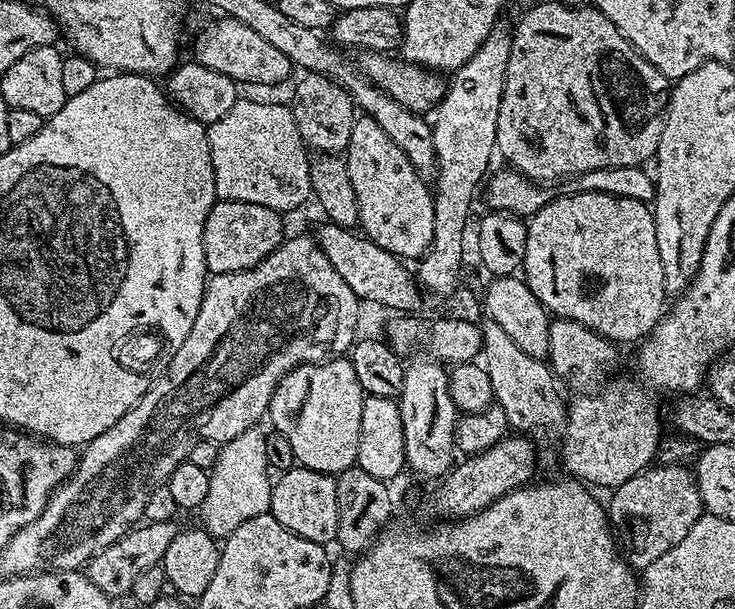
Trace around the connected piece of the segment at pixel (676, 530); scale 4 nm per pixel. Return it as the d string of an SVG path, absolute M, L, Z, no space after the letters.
M682 464L649 466L634 478L622 482L622 486L615 488L611 496L612 501L607 501L606 504L608 519L623 555L636 570L648 568L650 562L662 558L662 554L666 554L670 546L678 546L678 542L682 542L682 538L690 534L690 526L694 526L694 522L698 522L698 518L705 511L695 475Z

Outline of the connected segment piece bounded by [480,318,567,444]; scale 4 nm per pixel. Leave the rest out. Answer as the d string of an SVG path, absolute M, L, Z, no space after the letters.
M486 318L480 325L484 338L482 360L490 374L493 399L506 412L509 427L538 444L557 439L567 420L567 403L560 396L551 367L544 360L530 358L498 322Z

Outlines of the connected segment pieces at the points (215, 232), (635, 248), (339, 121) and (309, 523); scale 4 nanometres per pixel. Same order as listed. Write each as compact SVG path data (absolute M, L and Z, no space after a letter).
M217 199L204 223L204 253L209 273L226 274L258 266L286 239L285 217L266 206Z
M573 192L573 196L549 199L527 221L522 278L555 317L578 322L620 346L631 340L639 342L652 333L666 311L662 258L658 258L652 209L645 201L625 196Z
M304 72L301 77L300 81L295 81L296 104L291 105L298 134L313 153L343 153L350 142L350 130L354 130L354 122L358 118L358 109L352 95L329 76L317 72Z
M293 466L281 471L272 486L270 515L278 518L286 530L315 544L331 545L338 534L338 490L336 476Z

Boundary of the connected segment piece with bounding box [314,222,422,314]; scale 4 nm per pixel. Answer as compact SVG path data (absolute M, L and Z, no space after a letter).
M324 222L324 225L322 225L321 228L317 230L317 232L314 232L314 239L316 243L320 245L322 252L326 254L326 258L330 258L330 266L334 266L334 270L338 270L338 274L342 274L342 278L346 278L346 286L350 286L350 290L354 290L354 294L359 300L367 303L369 300L369 302L372 304L381 304L382 307L392 308L388 310L395 310L400 314L412 314L417 311L416 307L418 307L420 304L420 292L422 293L422 288L418 283L417 277L414 275L413 269L411 272L411 270L408 269L411 267L409 267L405 261L401 260L400 257L390 254L386 250L382 250L382 246L378 246L368 236L361 234L359 231L353 230L351 228L343 228L342 226L338 226L337 224L333 224L331 222Z

